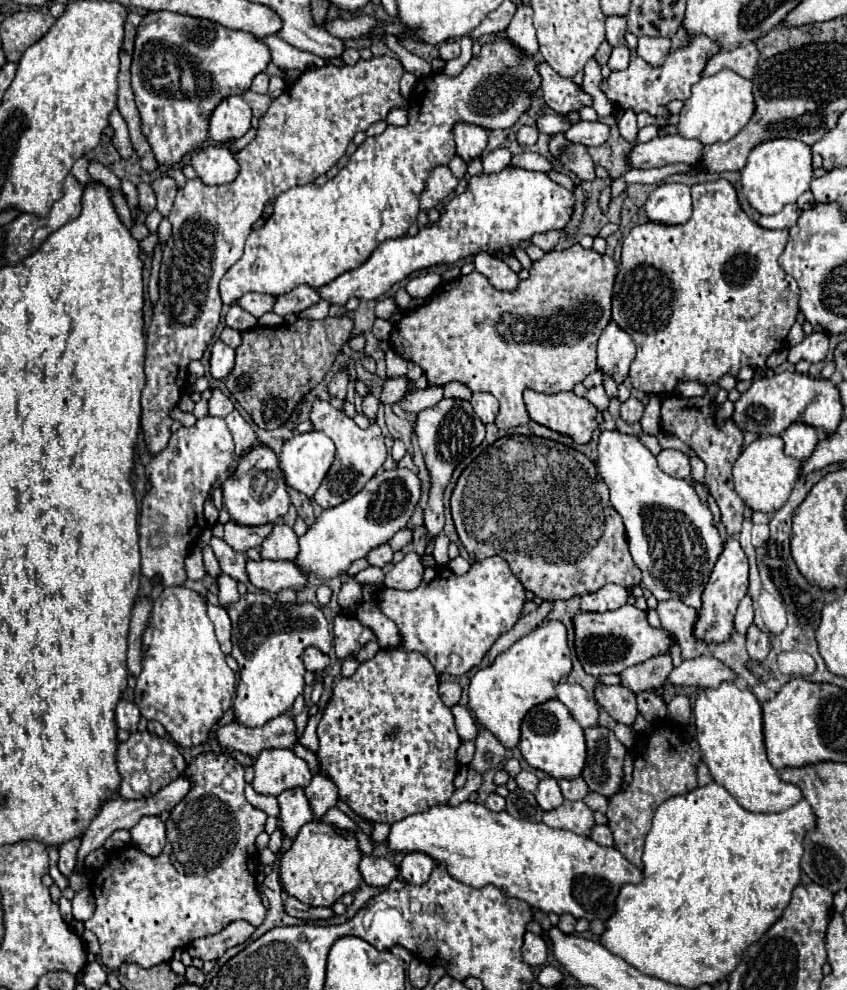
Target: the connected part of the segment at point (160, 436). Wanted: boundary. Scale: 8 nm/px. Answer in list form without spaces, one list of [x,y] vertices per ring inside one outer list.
[[[379,56],[371,60],[359,60],[355,66],[325,66],[319,70],[307,70],[299,80],[287,88],[273,104],[267,114],[259,120],[259,130],[255,140],[235,154],[239,162],[239,176],[231,184],[205,186],[201,180],[187,180],[185,188],[179,188],[169,222],[173,224],[173,234],[165,242],[163,262],[159,274],[159,300],[153,308],[153,320],[147,328],[147,360],[145,376],[147,384],[141,396],[141,430],[147,450],[155,456],[159,454],[171,436],[171,410],[177,408],[181,392],[187,382],[187,366],[193,360],[201,360],[203,352],[209,348],[213,332],[221,318],[221,296],[219,280],[223,274],[243,256],[245,240],[251,234],[251,226],[261,218],[265,204],[293,186],[311,184],[317,176],[325,174],[337,160],[345,154],[349,142],[359,130],[367,130],[371,124],[385,120],[395,108],[407,110],[409,102],[399,92],[399,80],[403,76],[403,66],[391,56]]]

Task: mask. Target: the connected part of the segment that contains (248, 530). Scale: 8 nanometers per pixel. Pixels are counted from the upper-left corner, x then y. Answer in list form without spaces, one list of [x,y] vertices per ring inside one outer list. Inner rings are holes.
[[[235,522],[225,524],[225,536],[223,540],[235,550],[235,552],[247,552],[251,548],[261,548],[263,540],[271,534],[273,526],[263,524],[263,526],[241,526]]]

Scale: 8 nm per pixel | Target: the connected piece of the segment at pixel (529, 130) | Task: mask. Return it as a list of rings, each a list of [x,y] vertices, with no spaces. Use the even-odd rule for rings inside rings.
[[[521,126],[521,130],[517,132],[517,142],[521,146],[533,146],[537,142],[537,138],[539,138],[539,132],[533,126]]]

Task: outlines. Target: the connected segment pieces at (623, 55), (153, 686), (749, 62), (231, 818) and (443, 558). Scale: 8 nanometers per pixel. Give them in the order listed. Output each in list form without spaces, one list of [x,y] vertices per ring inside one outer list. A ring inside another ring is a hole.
[[[625,44],[613,48],[613,54],[611,54],[607,64],[609,64],[611,70],[625,70],[627,64],[629,64],[629,48]]]
[[[185,586],[165,588],[153,604],[151,618],[143,632],[141,642],[143,642],[143,670],[135,686],[135,704],[139,706],[141,716],[145,716],[147,720],[161,722],[169,732],[169,736],[179,746],[197,746],[205,742],[209,730],[231,708],[235,696],[235,672],[227,666],[225,654],[219,648],[213,622],[207,616],[207,604],[197,592]]]
[[[743,42],[737,48],[729,48],[729,50],[721,50],[719,54],[715,54],[707,66],[705,66],[705,76],[713,76],[715,72],[729,68],[733,72],[737,72],[743,78],[753,78],[755,76],[755,66],[759,60],[759,48],[755,46],[755,42]]]
[[[213,752],[199,754],[185,770],[185,776],[193,780],[191,792],[171,810],[169,816],[169,842],[159,856],[147,856],[139,848],[123,848],[113,852],[105,864],[109,878],[93,880],[91,892],[95,896],[95,914],[85,922],[101,944],[101,964],[115,972],[123,962],[135,962],[141,968],[153,968],[169,962],[177,948],[189,946],[193,940],[217,934],[235,920],[247,920],[259,926],[267,910],[255,888],[257,872],[257,846],[255,838],[263,832],[267,814],[251,806],[245,796],[243,766],[233,758],[215,756]],[[231,776],[235,780],[235,790],[227,792],[221,788],[223,778]]]
[[[439,534],[439,538],[435,540],[435,546],[433,546],[433,558],[439,566],[447,566],[447,562],[449,562],[447,548],[449,548],[449,538],[445,534]]]

